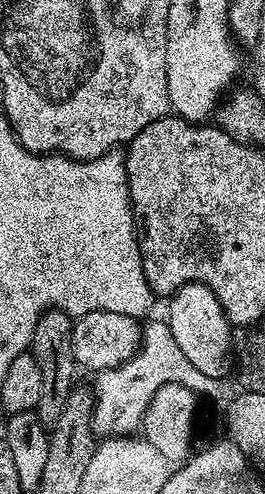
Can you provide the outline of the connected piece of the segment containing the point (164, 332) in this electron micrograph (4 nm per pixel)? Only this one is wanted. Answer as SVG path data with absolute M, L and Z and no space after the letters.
M163 319L144 324L141 345L134 357L114 369L100 370L96 377L97 382L92 382L91 385L93 431L101 439L123 437L140 430L141 420L149 410L150 401L161 386L185 386L198 396L211 399L219 411L227 409L237 394L236 386L230 378L203 375L188 362L187 355L180 350L179 343L175 340L175 335L171 334L168 322Z

